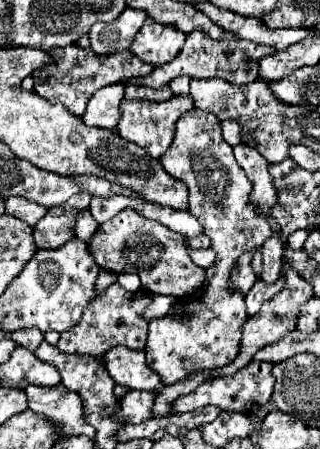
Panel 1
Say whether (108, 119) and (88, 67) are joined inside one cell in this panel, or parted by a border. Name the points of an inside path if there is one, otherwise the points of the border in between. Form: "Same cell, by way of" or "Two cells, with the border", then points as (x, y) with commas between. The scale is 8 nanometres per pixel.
Two cells, with the border (82, 117), (84, 115), (84, 112), (86, 111), (86, 106), (88, 105), (90, 98), (94, 95), (96, 91), (100, 90), (103, 87), (121, 82)

